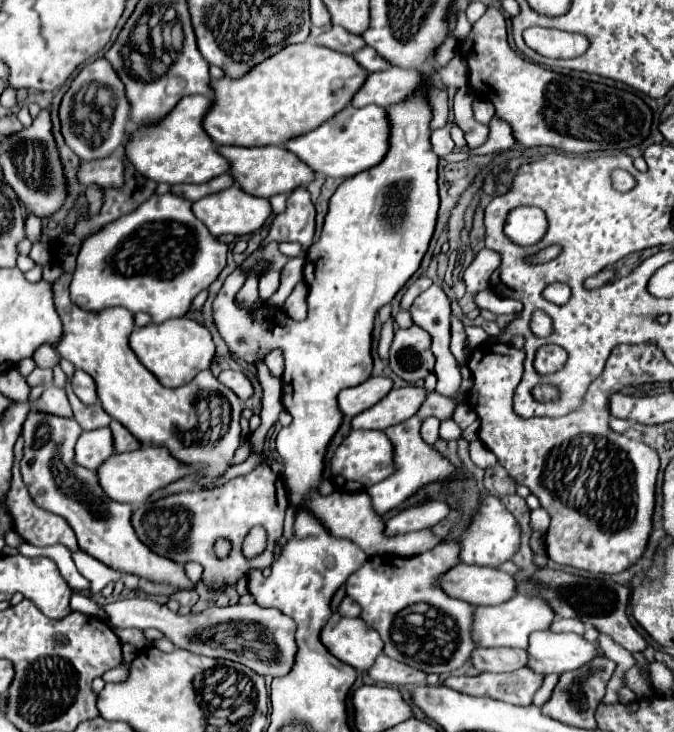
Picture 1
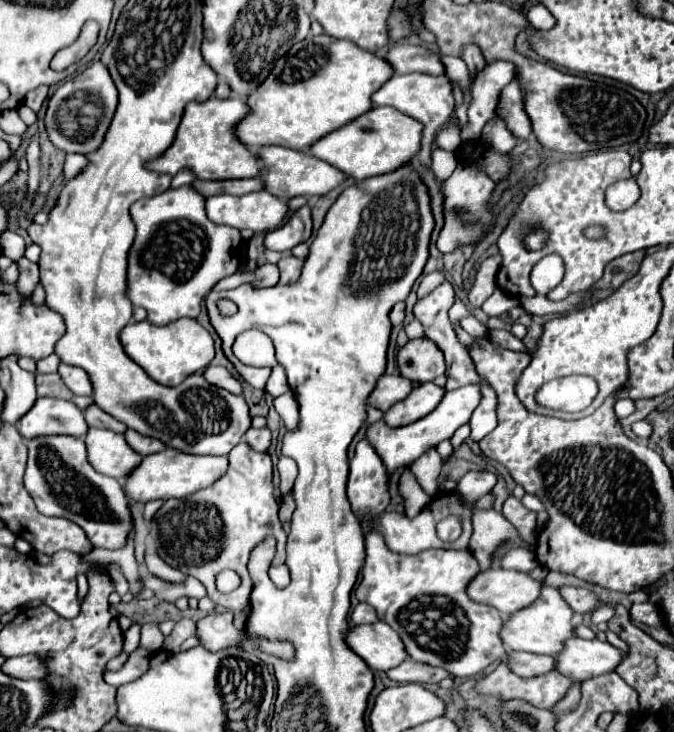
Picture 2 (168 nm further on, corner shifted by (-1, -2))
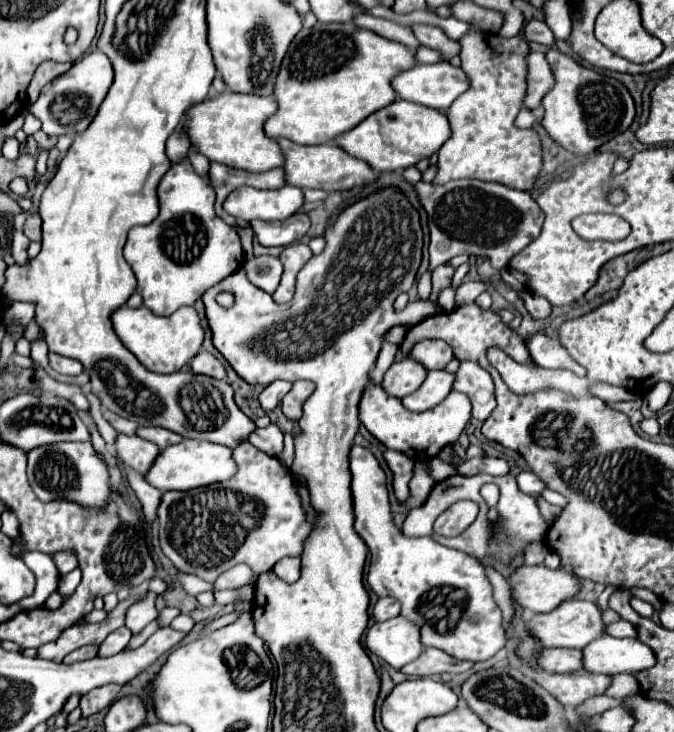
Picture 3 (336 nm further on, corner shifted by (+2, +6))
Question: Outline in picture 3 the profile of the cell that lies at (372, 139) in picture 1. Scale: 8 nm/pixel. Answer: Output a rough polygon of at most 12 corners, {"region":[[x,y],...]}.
{"region":[[396,99],[334,137],[374,171],[442,147],[444,113]]}

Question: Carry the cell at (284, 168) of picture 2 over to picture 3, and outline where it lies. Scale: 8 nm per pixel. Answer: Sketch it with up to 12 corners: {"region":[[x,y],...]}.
{"region":[[276,139],[300,189],[362,187],[376,173],[336,145]]}

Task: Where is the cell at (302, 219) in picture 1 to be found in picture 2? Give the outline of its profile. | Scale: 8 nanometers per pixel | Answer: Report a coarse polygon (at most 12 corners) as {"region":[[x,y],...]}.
{"region":[[311,209],[265,235],[271,251],[289,251],[311,237]]}

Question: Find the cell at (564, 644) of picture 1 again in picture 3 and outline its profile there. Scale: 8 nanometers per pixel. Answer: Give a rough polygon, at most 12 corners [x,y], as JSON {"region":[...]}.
{"region":[[602,635],[584,649],[590,673],[636,673],[656,663],[638,639]]}

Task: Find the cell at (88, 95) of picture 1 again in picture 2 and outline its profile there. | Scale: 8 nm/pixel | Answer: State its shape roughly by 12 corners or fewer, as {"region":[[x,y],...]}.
{"region":[[97,61],[49,97],[45,129],[65,153],[93,153],[117,107]]}

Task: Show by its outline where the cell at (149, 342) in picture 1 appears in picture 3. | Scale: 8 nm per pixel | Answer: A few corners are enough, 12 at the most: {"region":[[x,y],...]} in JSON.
{"region":[[122,307],[112,325],[148,371],[180,371],[204,329],[194,307]]}

